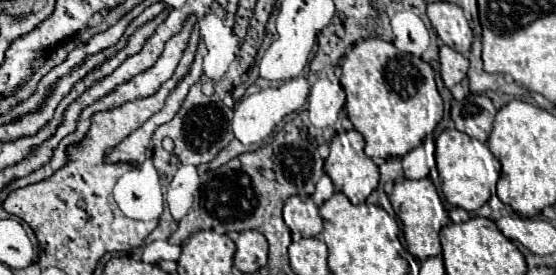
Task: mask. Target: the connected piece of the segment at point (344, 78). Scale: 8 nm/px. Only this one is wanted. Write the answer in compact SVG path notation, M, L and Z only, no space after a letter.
M379 37L357 43L341 65L341 85L347 93L347 115L355 129L365 137L365 153L369 157L403 157L413 147L421 145L433 133L443 117L443 101L435 85L433 69L419 57L397 51L397 47Z

